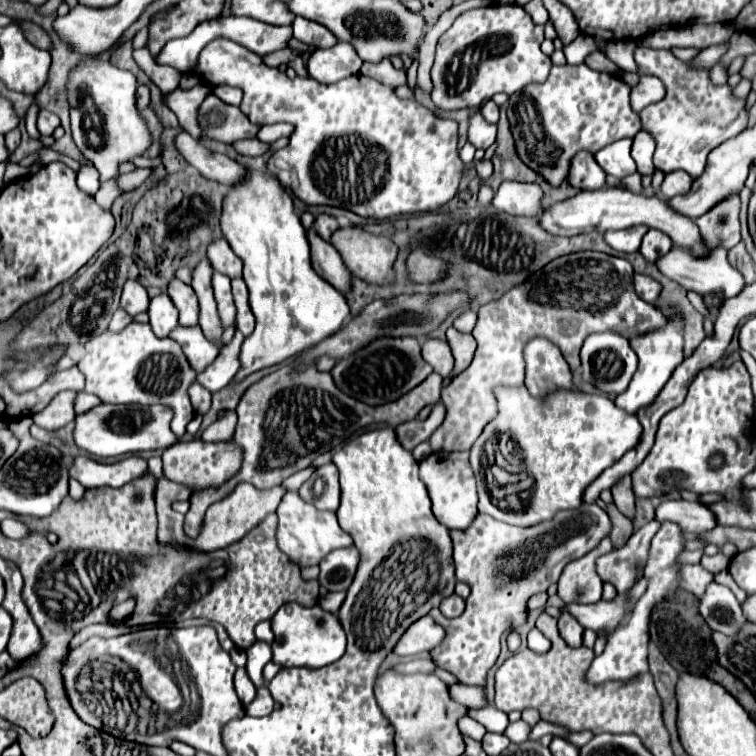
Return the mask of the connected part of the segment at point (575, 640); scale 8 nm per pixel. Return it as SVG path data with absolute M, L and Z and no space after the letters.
M562 610L560 618L558 618L558 630L560 630L562 638L570 646L580 646L582 644L582 632L584 632L584 628L580 626L580 622L568 610Z

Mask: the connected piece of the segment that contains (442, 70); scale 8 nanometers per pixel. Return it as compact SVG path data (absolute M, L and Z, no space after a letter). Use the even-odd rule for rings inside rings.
M492 4L462 12L438 40L436 60L432 66L432 102L444 110L482 106L482 102L488 102L498 92L514 94L530 82L542 82L548 78L548 70L552 66L550 58L540 50L542 40L544 26L534 24L526 10L518 4Z

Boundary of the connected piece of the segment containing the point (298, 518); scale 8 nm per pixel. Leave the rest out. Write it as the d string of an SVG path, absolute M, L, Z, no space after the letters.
M286 492L276 514L278 514L278 532L276 532L278 546L300 568L318 566L324 554L330 554L336 548L352 546L352 538L338 526L336 514L328 510L318 510L316 506L304 502L298 492Z

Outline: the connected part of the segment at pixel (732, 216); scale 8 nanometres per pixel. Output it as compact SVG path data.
M732 194L726 200L718 202L704 216L694 220L696 226L700 228L700 238L708 252L716 248L730 250L740 242L738 212L740 212L740 198L738 194Z

